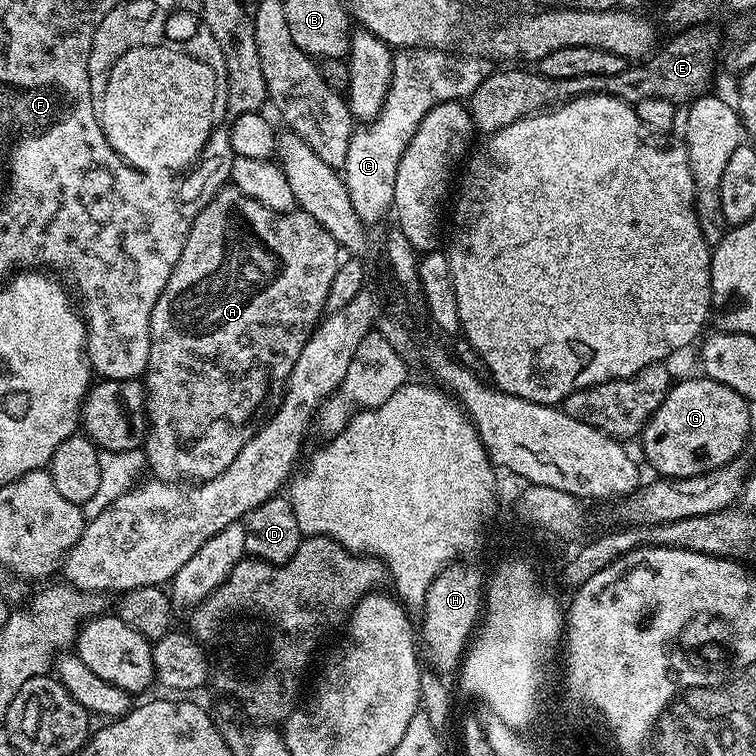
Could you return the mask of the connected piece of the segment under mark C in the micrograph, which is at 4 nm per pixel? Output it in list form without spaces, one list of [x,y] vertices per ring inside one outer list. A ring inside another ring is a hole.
[[[421,46],[419,48],[405,48],[397,51],[393,58],[393,76],[389,92],[382,102],[381,110],[376,117],[357,127],[350,138],[350,150],[346,150],[346,162],[342,169],[342,179],[346,190],[350,194],[350,203],[354,206],[354,214],[366,226],[376,224],[384,215],[393,211],[395,174],[406,146],[418,130],[419,123],[425,118],[428,111],[433,110],[440,103],[451,100],[463,101],[471,97],[472,92],[490,74],[489,61],[476,56],[452,56],[451,51],[441,50],[435,46]]]

